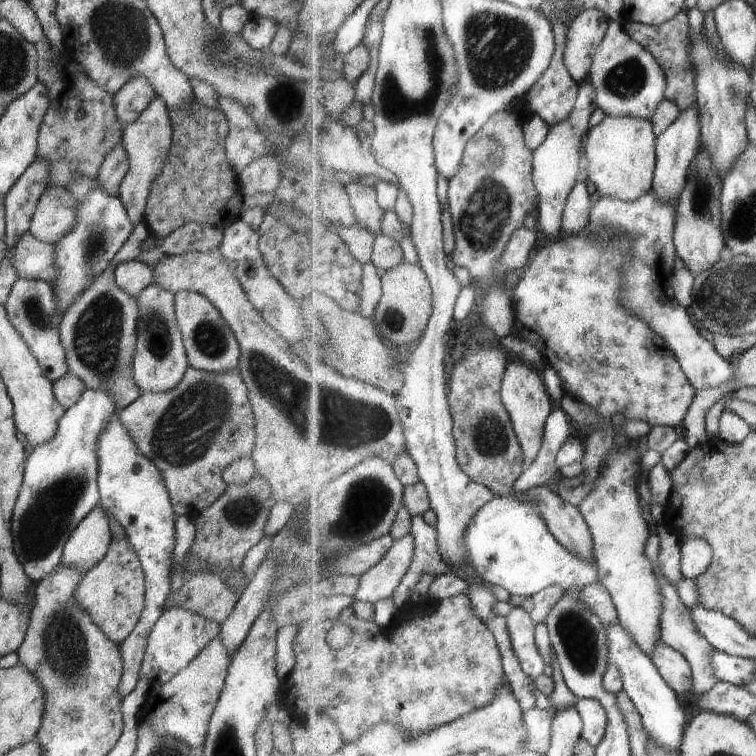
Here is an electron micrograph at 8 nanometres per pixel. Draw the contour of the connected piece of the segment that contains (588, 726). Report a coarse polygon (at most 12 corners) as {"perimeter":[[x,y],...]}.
{"perimeter":[[583,696],[577,704],[584,740],[600,746],[610,715],[601,700]]}

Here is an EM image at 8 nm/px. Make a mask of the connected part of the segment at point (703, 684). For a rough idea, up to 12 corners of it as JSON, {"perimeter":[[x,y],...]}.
{"perimeter":[[662,539],[648,553],[662,580],[662,643],[690,660],[694,692],[716,688],[712,654],[718,648],[700,632],[694,614],[660,568]]}

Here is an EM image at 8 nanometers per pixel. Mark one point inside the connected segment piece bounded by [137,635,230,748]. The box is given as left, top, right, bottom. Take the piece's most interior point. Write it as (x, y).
(181, 708)

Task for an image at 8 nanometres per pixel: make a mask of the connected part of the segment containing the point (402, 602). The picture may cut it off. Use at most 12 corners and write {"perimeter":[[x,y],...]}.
{"perimeter":[[413,516],[416,556],[393,596],[400,611],[424,574],[466,574],[444,562],[437,527]]}

